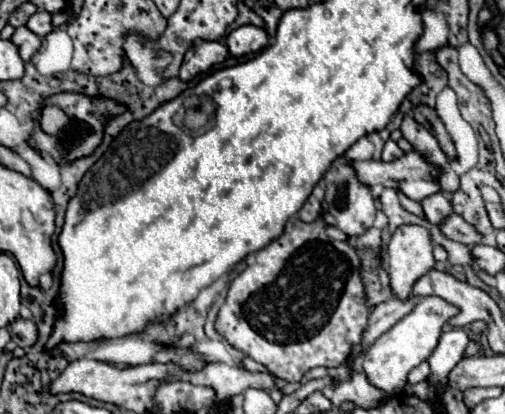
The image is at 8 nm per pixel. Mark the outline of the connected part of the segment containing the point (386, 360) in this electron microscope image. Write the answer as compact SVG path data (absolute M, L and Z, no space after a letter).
M426 296L422 298L416 308L404 316L400 322L396 322L388 332L384 332L366 352L364 352L364 372L368 380L388 394L398 394L406 388L406 376L412 368L416 368L420 362L428 360L428 356L434 352L442 326L448 322L448 318L456 316L460 310L446 302L440 296Z

